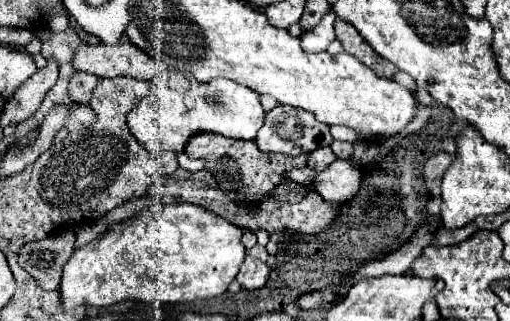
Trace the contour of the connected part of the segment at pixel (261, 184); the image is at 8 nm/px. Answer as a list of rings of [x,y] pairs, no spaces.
[[[199,132],[189,138],[185,146],[185,154],[189,158],[207,158],[207,168],[209,172],[217,178],[217,184],[223,186],[225,190],[233,190],[239,198],[239,202],[255,202],[261,200],[263,196],[271,194],[271,190],[283,182],[283,174],[291,168],[305,166],[309,160],[309,154],[299,154],[299,156],[287,156],[287,154],[271,154],[271,152],[261,152],[255,142],[251,140],[229,140],[211,132]]]

